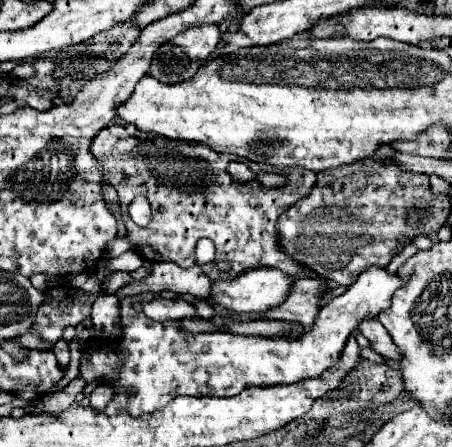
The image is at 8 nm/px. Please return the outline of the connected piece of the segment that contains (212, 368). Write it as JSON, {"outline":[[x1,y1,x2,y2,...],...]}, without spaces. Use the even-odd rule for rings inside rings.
{"outline":[[369,268,361,272,357,282,341,296,335,296,317,314,313,328,299,340,271,340,261,336,235,336,227,332,185,336,179,330,179,322,153,322,143,312,131,308,131,300,123,300,123,340,117,344,87,346,81,358,81,378,93,382,103,378,115,390,133,388,129,410,133,416,143,412,155,412,167,406,175,396,235,396,249,384,289,384,297,380,317,378,321,372,331,368,347,338,367,318,377,314,391,304,391,296,401,288,403,280,385,268],[129,320,129,324,125,324]]}

